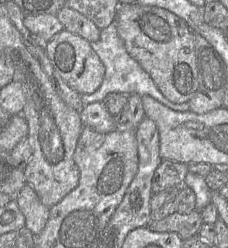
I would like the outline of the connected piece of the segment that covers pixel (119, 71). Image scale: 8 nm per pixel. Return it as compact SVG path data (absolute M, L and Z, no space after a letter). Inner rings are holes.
M115 21L112 22L108 27L101 30L98 41L90 43L105 66L105 74L102 84L95 92L92 94L81 95L83 106L93 102L103 102L106 96L111 93L122 93L127 96L133 93L137 93L140 96L149 95L163 105L176 111L184 112L190 110L188 102L181 104L173 103L160 92L150 75L127 52L124 42L118 35Z

